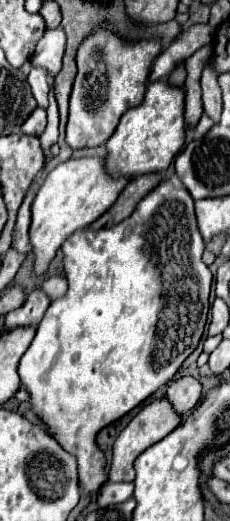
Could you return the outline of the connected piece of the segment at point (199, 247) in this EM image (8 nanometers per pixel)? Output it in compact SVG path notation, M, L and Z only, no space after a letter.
M164 179L154 191L150 191L146 195L146 199L142 199L138 203L138 207L134 209L134 213L128 219L124 219L122 223L112 225L112 227L104 227L104 229L98 229L98 231L92 231L92 229L76 231L74 235L70 235L62 243L60 249L64 253L64 271L66 271L66 279L68 279L68 293L62 299L54 299L50 303L44 319L38 325L38 331L36 331L36 335L34 335L28 351L20 359L18 375L20 375L20 383L26 387L26 391L30 395L32 411L46 425L46 431L62 445L64 451L68 451L68 453L72 453L76 457L80 489L92 499L92 497L98 495L100 487L106 481L106 457L104 457L104 453L96 445L98 433L104 427L108 427L110 423L114 423L120 417L124 417L126 413L130 413L144 399L148 399L156 389L160 389L166 381L170 381L174 377L174 373L180 369L180 365L184 363L184 359L198 347L200 337L202 337L202 331L204 331L204 325L206 325L206 315L208 315L208 309L210 309L208 295L210 295L210 285L212 285L212 273L202 263L204 239L202 239L202 235L198 231L198 225L196 225L194 201L190 199L190 209L188 209L188 197L186 197L186 193L180 191L178 187L174 187L168 179Z

